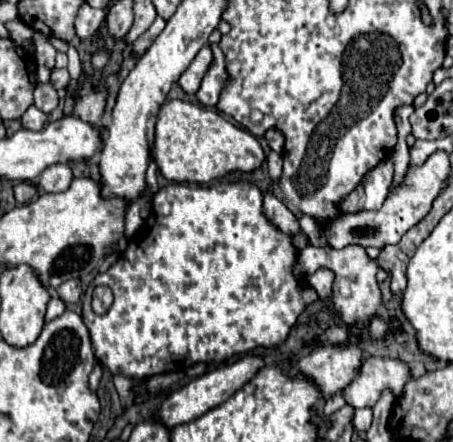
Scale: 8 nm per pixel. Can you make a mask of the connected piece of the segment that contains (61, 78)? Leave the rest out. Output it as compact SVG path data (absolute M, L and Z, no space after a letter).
M53 68L51 70L50 83L53 84L53 88L57 88L57 90L65 88L65 86L69 84L69 72L67 72L67 69L55 70L55 68Z

